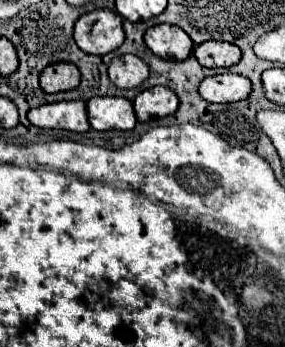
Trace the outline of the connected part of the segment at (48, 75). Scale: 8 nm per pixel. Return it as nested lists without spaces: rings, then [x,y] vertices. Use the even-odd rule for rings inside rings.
[[[54,64],[40,74],[40,86],[48,94],[74,90],[80,84],[80,72],[72,64]]]

